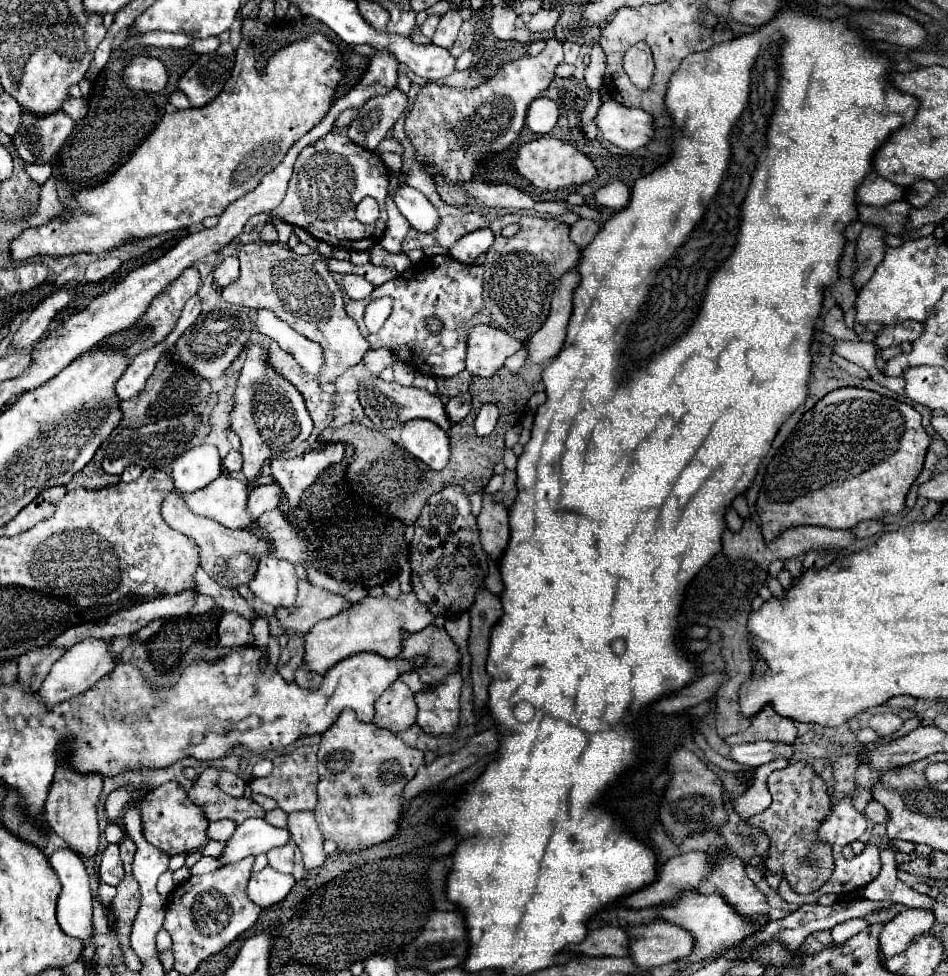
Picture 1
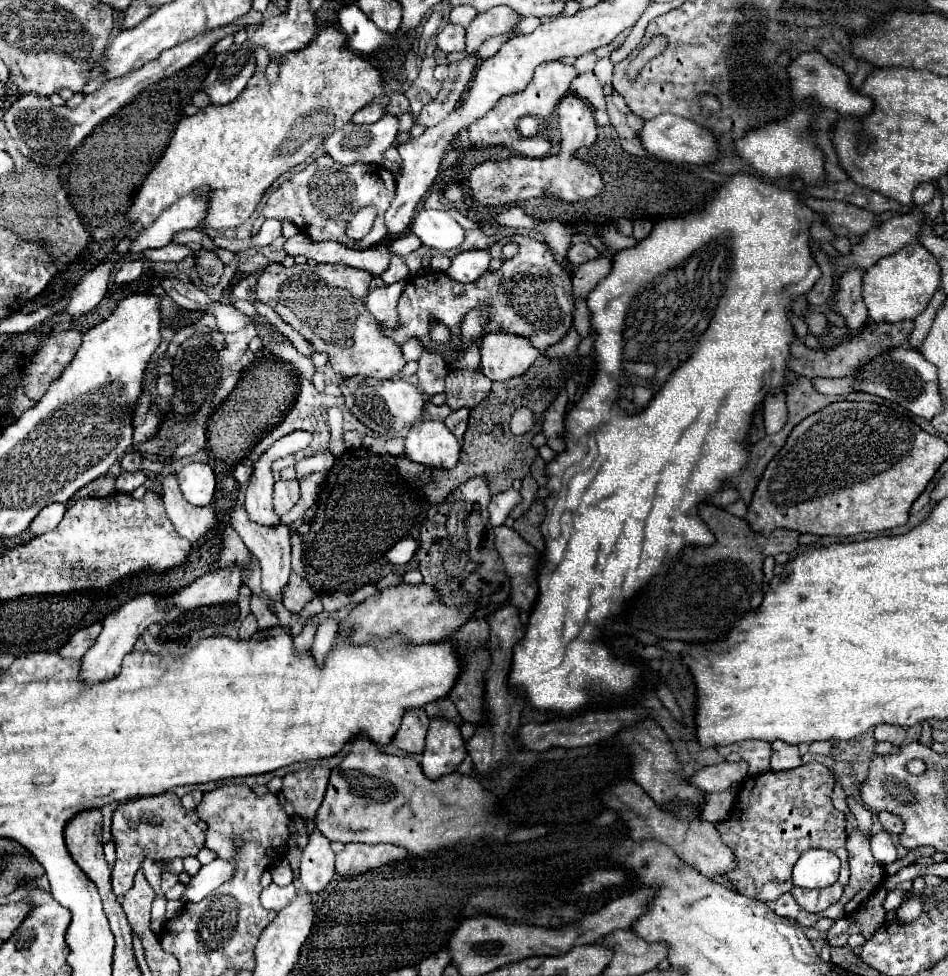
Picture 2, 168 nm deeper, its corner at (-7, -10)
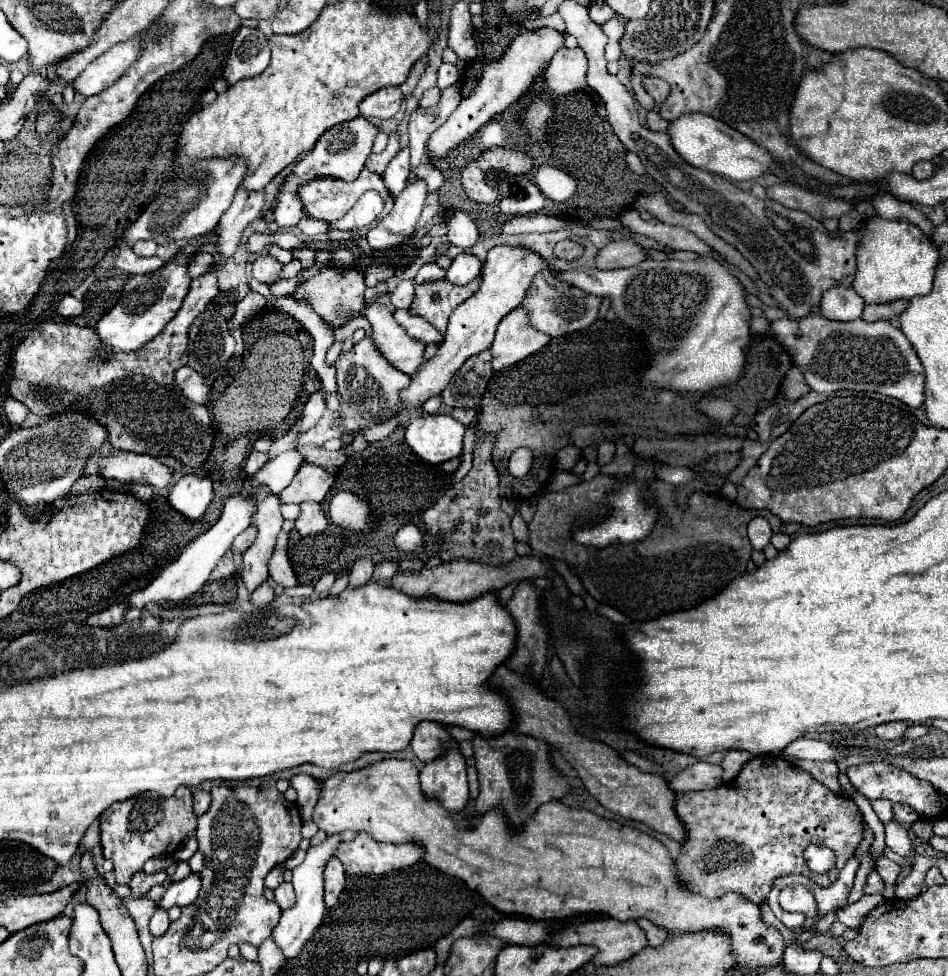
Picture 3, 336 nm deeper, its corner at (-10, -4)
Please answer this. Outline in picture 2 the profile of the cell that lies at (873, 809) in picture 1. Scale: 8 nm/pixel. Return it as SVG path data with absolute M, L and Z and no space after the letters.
M878 813L878 821L882 823L884 831L888 831L888 833L902 833L902 829L904 829L902 819L896 817L894 813Z

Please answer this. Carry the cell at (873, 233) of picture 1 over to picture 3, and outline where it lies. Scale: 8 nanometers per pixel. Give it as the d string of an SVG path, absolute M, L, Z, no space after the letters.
M835 287L821 299L821 315L833 321L853 321L861 317L865 301L855 295L853 287Z

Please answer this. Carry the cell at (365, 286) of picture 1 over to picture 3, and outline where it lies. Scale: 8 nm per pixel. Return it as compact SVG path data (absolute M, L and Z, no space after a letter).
M405 309L395 311L395 319L397 319L397 323L401 323L405 327L405 331L409 335L413 335L415 339L421 339L423 343L433 343L433 341L441 343L443 341L443 335L431 323L427 323L421 317L409 315L409 311L405 311Z

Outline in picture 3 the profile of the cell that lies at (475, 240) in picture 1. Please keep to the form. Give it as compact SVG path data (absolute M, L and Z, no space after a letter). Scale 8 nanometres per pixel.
M461 253L453 259L451 267L447 269L447 279L455 285L467 285L469 281L473 281L475 277L481 275L481 267L483 267L483 263L477 257L473 257L469 253Z

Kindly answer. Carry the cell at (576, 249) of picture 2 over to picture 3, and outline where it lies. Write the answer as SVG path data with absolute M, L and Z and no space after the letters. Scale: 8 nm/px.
M565 239L565 241L559 241L555 245L555 251L553 255L557 259L565 259L565 261L573 261L573 259L579 259L583 255L583 247L571 239Z

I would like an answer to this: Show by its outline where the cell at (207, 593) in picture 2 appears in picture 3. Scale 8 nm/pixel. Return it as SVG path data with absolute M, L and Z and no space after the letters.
M251 525L241 535L237 535L237 539L233 541L233 553L243 553L255 541L255 535L257 535L257 527L255 525Z

